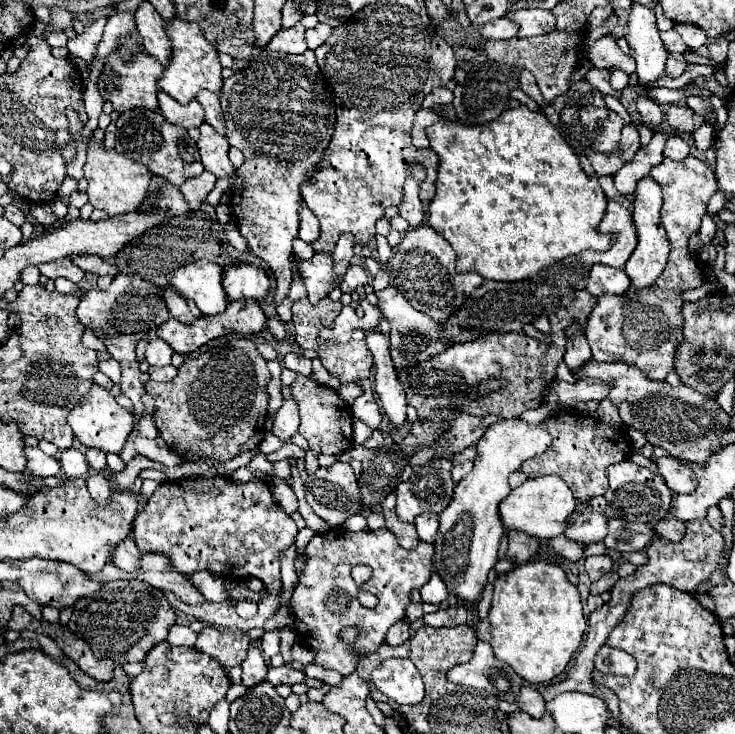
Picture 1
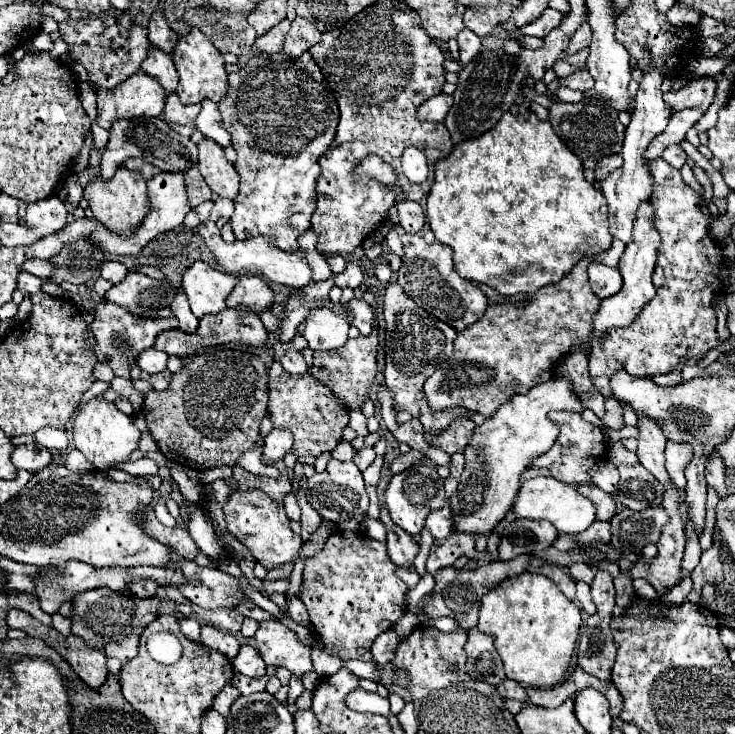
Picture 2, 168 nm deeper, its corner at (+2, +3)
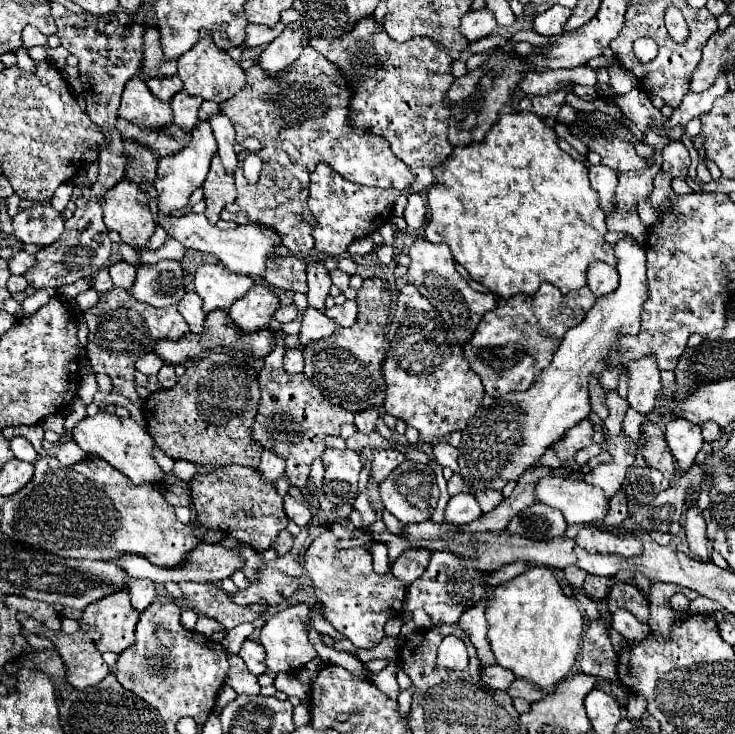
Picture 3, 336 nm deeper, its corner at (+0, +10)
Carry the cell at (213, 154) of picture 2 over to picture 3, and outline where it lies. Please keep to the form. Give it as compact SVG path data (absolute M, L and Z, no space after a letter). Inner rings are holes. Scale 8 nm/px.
M215 154L211 160L211 170L203 182L203 190L205 190L205 200L207 200L207 218L211 224L217 224L221 210L235 200L237 190L235 190L235 182L233 176L227 174L227 170L221 164L221 158Z

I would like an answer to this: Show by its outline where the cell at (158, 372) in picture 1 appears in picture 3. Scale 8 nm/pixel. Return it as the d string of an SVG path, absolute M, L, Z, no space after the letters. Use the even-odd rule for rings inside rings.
M165 364L165 366L157 372L157 378L159 378L159 386L161 386L161 388L173 388L173 386L175 386L175 380L177 380L175 370L173 370L171 364Z

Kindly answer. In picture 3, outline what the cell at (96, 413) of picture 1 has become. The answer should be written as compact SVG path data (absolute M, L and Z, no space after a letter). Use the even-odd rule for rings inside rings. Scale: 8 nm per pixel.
M99 410L95 416L87 416L73 428L73 440L89 454L99 456L105 462L109 462L113 468L123 472L131 478L135 484L145 482L161 482L163 470L153 460L153 438L147 434L145 428L141 428L133 418L119 418L117 414L111 414L107 410Z

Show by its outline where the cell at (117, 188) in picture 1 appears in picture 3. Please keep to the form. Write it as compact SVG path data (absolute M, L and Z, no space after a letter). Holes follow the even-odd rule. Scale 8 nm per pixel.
M123 178L99 198L105 226L119 232L121 240L133 248L145 246L155 232L155 214L149 208L149 194L139 184Z

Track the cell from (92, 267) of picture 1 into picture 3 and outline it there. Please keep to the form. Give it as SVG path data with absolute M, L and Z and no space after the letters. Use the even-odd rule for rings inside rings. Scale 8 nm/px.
M125 260L111 264L107 270L109 270L109 274L111 274L113 284L119 286L119 288L129 288L129 286L133 284L133 280L135 280L135 266L131 266L131 264L125 262Z

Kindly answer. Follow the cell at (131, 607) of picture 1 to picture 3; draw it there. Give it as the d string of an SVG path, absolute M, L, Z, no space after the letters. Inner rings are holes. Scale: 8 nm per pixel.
M119 590L119 592L113 592L105 598L97 600L97 602L91 602L83 610L83 618L79 620L79 624L81 624L81 630L85 630L85 632L101 634L101 640L97 642L99 652L111 650L111 652L121 654L129 646L133 646L133 642L135 642L135 626L137 626L139 616L141 616L141 612L137 612L131 606L131 594L127 590Z

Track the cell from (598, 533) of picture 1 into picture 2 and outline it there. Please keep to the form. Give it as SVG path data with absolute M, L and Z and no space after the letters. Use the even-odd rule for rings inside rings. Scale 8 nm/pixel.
M591 483L581 485L581 487L577 487L577 489L597 505L597 519L599 519L599 521L611 521L611 517L613 517L615 511L617 511L617 503L615 503L613 495L603 493L597 485L591 485Z

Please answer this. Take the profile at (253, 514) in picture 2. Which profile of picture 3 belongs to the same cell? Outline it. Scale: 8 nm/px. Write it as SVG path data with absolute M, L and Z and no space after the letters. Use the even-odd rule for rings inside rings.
M281 530L281 532L279 532L279 536L275 538L275 542L271 544L271 548L275 548L277 556L283 556L283 554L287 554L287 552L291 550L293 540L295 540L295 538L293 538L287 530Z

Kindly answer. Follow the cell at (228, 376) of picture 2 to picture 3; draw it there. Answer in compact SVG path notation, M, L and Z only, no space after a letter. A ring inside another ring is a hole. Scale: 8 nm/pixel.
M211 352L187 368L171 390L157 390L143 400L147 432L173 460L189 460L203 466L243 464L259 466L261 450L253 440L253 422L261 400L257 370L233 364L225 352Z

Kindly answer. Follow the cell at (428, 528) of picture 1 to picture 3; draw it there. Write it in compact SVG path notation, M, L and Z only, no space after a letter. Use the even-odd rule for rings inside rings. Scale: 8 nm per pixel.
M457 494L451 496L445 508L445 522L447 524L469 524L481 516L481 508L473 494Z

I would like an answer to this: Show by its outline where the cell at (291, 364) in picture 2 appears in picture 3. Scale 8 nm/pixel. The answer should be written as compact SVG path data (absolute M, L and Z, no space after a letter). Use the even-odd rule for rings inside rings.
M291 348L287 350L285 354L285 370L291 372L291 374L301 374L305 368L305 358L303 358L303 352L297 350L297 348Z

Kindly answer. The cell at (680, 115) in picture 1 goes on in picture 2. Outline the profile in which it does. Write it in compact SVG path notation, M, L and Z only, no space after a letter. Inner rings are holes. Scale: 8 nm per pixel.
M695 77L681 91L677 91L677 93L667 91L663 97L665 97L665 103L673 111L687 109L687 107L707 111L707 107L715 99L715 89L717 89L715 77Z

